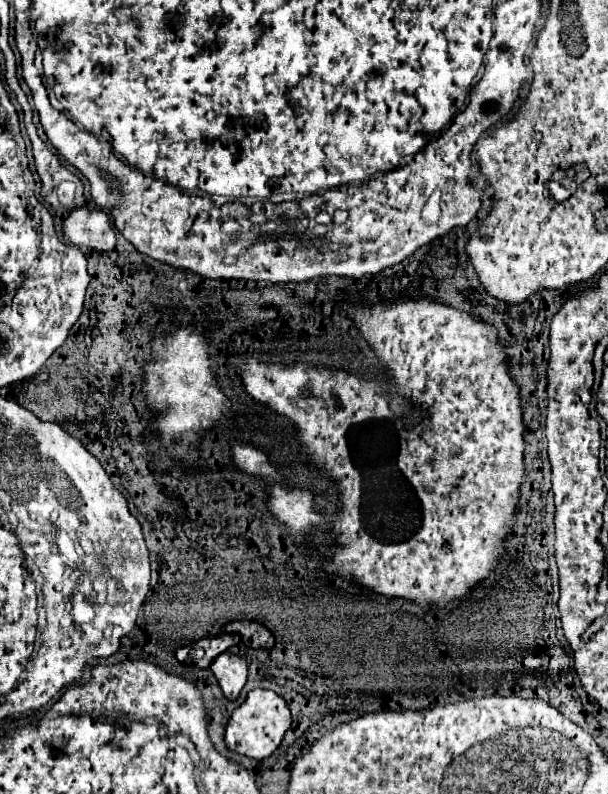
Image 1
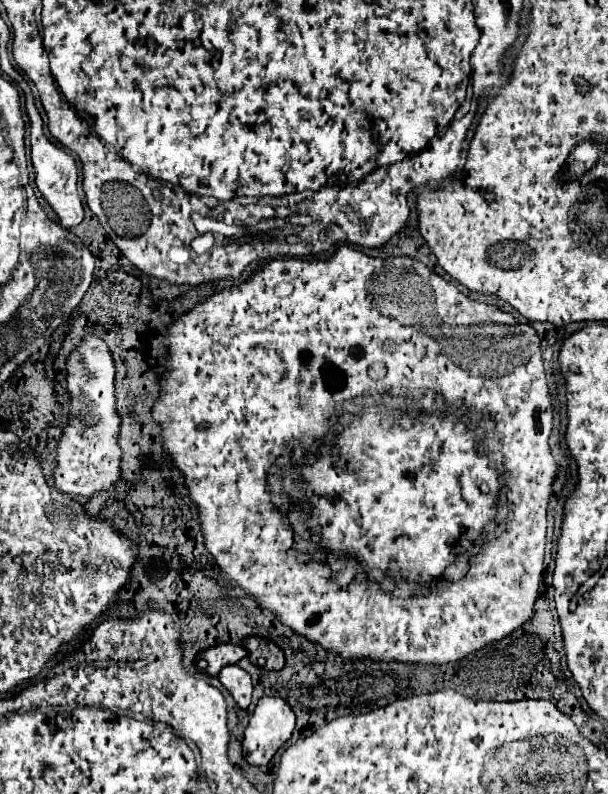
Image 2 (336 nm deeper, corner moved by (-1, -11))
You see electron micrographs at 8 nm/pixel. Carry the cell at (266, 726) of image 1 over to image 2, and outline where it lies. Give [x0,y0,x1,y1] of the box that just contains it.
[243,696,295,766]

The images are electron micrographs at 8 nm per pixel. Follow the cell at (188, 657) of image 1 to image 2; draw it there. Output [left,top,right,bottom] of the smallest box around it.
[197,644,247,676]

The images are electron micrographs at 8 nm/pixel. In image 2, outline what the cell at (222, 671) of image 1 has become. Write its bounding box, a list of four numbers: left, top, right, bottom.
[219,664,253,710]

